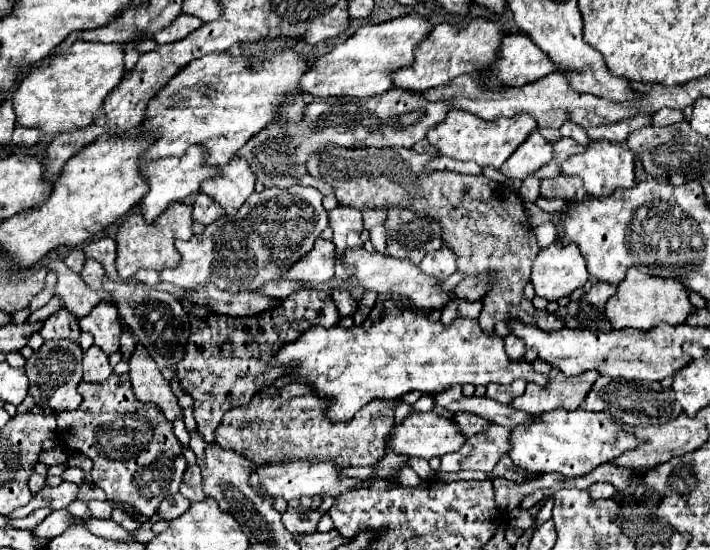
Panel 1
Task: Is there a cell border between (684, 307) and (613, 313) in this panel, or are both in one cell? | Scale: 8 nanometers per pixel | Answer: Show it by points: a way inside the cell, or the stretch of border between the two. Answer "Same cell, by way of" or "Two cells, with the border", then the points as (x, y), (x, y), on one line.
Same cell, by way of (663, 308)

